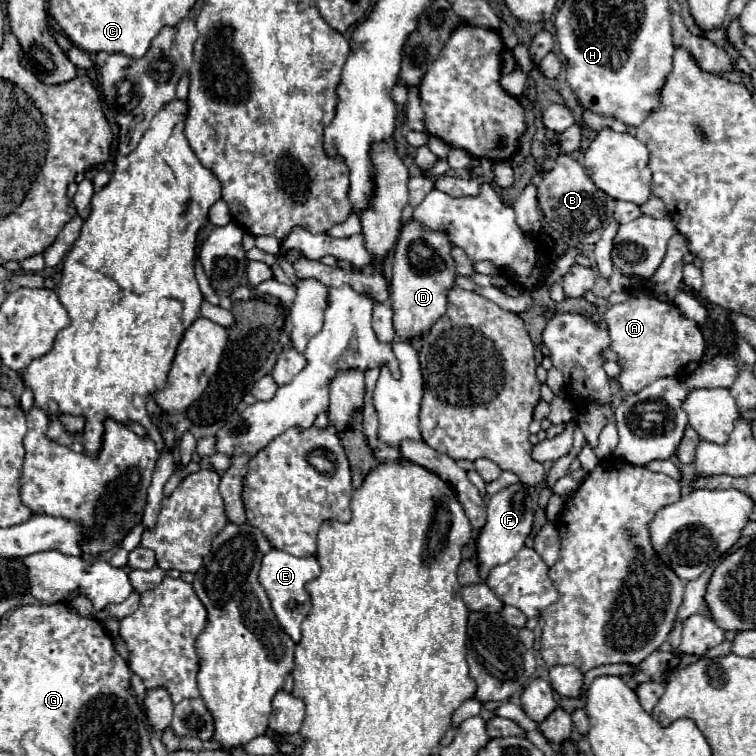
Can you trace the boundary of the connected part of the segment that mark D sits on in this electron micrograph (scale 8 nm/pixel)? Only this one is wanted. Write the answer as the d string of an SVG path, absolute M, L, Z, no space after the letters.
M410 218L394 246L394 266L390 282L390 302L394 310L394 328L398 338L410 340L426 330L446 312L446 296L456 280L452 242L446 230L430 230Z

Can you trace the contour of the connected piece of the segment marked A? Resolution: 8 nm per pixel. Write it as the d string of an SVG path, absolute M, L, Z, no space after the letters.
M634 290L632 298L628 302L610 306L604 314L604 322L606 322L608 334L610 334L610 350L618 356L618 364L622 368L622 372L614 378L614 382L624 396L632 396L632 394L640 392L642 388L646 388L648 384L652 384L658 378L666 378L666 376L682 378L684 372L694 372L700 366L702 356L706 352L706 342L704 342L704 336L702 336L698 324L694 320L682 316L674 304L660 302L646 290Z

